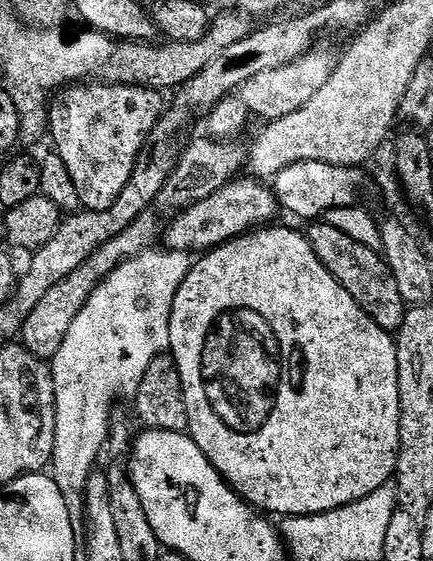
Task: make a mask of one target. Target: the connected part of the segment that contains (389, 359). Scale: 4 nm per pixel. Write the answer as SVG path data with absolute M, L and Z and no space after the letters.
M262 226L244 236L236 236L225 244L218 244L216 248L204 253L194 268L192 265L186 271L185 280L175 294L171 322L167 329L167 344L179 370L189 419L188 435L193 437L199 450L203 450L211 466L215 466L230 488L254 510L265 514L274 512L277 518L314 516L367 498L394 479L397 454L401 451L397 341L357 305L355 298L351 298L343 286L339 286L323 262L319 262L304 231L273 227Z

